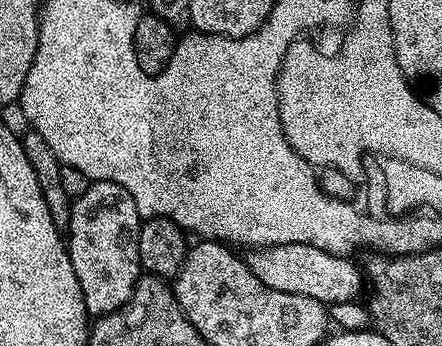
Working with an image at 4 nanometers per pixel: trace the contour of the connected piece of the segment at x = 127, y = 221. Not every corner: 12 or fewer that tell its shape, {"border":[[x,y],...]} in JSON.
{"border":[[118,183],[72,200],[67,246],[90,316],[143,274],[142,222]]}

